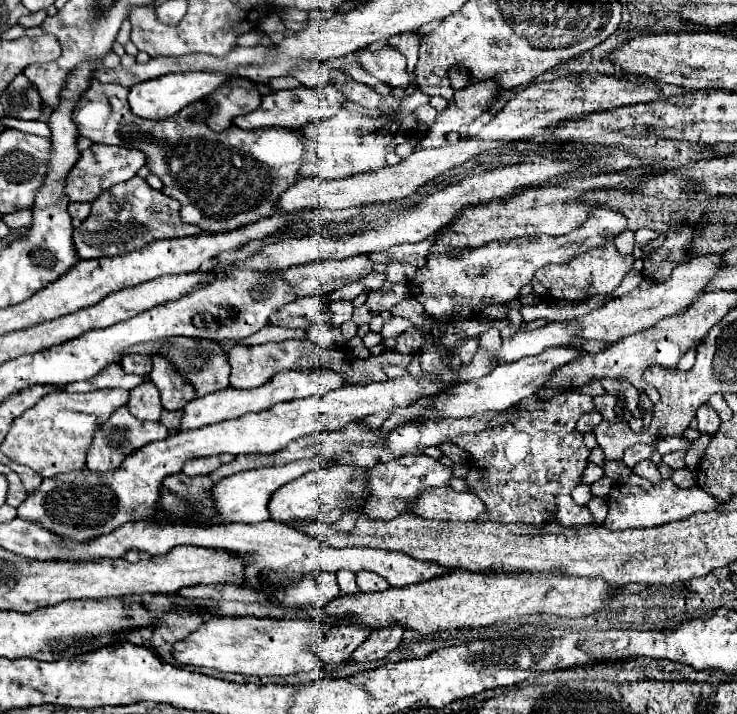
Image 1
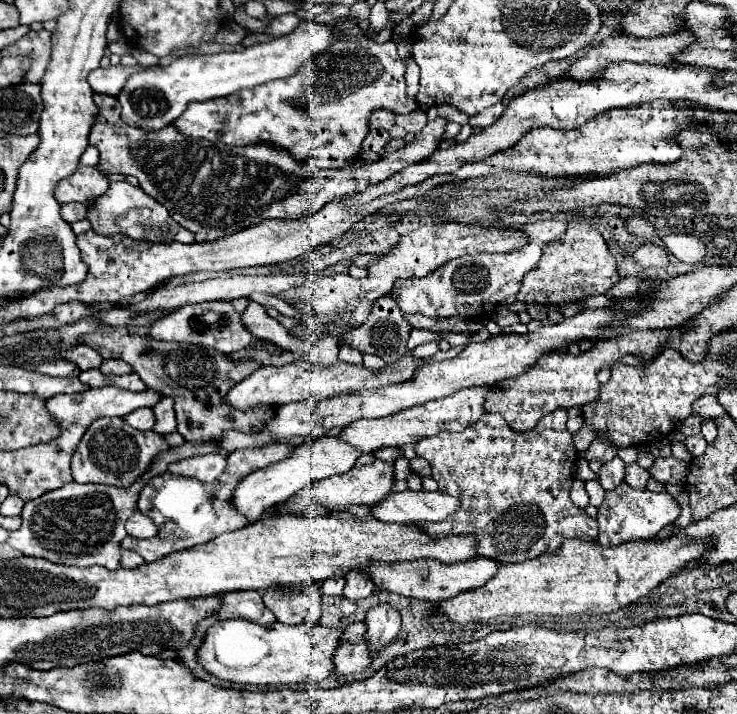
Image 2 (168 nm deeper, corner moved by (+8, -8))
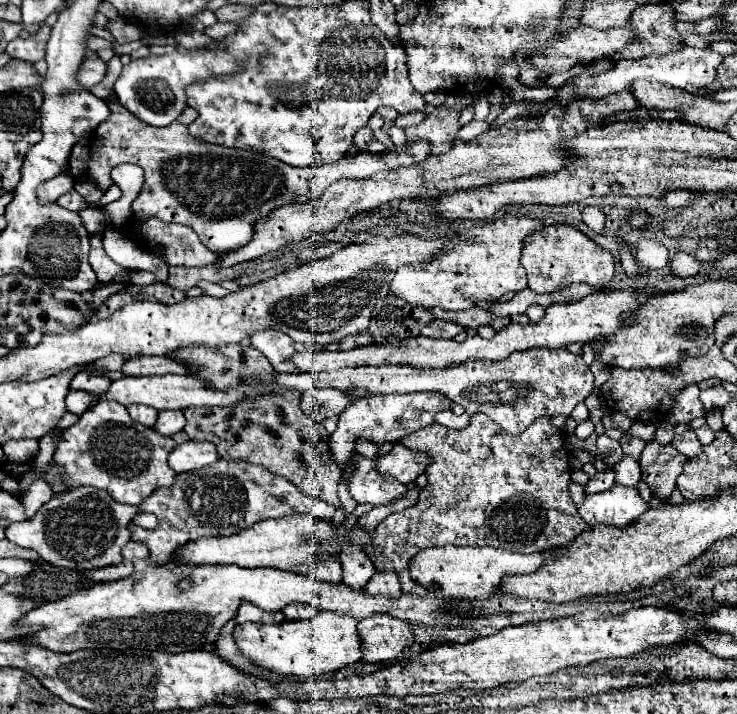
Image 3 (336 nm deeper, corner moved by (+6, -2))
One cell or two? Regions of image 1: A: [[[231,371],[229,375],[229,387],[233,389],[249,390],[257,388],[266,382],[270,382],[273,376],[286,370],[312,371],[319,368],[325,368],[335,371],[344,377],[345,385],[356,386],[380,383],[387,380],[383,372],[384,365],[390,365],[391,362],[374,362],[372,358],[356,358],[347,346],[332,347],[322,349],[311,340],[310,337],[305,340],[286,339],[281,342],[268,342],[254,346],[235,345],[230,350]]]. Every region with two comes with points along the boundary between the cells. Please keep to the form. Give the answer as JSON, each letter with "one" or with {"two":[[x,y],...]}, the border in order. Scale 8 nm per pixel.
{"A":"one"}

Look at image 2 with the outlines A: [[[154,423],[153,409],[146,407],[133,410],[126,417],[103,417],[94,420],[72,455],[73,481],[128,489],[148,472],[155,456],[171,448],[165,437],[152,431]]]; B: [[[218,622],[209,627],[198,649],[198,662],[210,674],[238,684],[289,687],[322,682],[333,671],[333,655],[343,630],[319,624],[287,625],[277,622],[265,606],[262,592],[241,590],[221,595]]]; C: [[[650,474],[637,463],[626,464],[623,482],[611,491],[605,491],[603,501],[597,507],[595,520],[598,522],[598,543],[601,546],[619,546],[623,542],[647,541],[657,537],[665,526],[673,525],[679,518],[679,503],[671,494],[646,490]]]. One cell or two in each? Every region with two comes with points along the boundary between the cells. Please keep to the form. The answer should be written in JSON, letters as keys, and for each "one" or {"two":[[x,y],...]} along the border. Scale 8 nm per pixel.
{"A":{"two":[[124,417],[123,419],[136,429],[151,430]]},"B":{"two":[[218,621],[239,617],[264,626],[268,626],[276,621]]},"C":{"two":[[623,480],[636,489],[645,489]]}}

